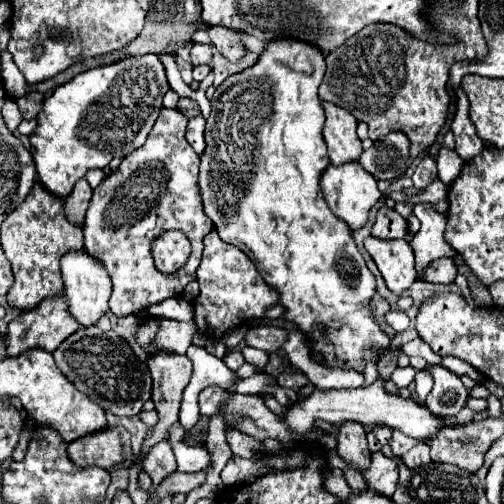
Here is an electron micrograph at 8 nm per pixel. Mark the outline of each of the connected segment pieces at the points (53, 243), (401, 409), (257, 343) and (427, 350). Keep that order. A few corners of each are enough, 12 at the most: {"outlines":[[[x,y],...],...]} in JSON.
{"outlines":[[[35,182],[1,224],[15,284],[31,310],[63,292],[59,260],[83,248],[65,200]],[[313,390],[279,416],[297,434],[315,420],[389,426],[417,440],[447,428],[427,406],[385,390]],[[257,326],[247,344],[269,354],[287,342],[289,332],[277,326]],[[421,338],[402,346],[409,357],[425,358],[439,364],[441,358]]]}

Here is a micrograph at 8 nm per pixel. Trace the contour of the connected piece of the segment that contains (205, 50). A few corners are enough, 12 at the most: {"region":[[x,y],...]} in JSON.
{"region":[[195,44],[191,48],[191,64],[209,64],[211,46]]}

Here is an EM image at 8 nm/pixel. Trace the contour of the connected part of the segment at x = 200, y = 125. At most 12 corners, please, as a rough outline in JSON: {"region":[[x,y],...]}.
{"region":[[191,118],[187,140],[199,156],[205,152],[205,118]]}

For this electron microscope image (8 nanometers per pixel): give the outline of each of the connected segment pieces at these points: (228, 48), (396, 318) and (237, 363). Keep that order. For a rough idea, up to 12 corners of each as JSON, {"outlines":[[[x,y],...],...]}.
{"outlines":[[[209,28],[213,46],[231,62],[245,54],[229,28]],[[390,310],[386,321],[396,332],[406,330],[410,319],[404,312]],[[239,350],[225,354],[223,362],[231,370],[239,370],[245,364]]]}

